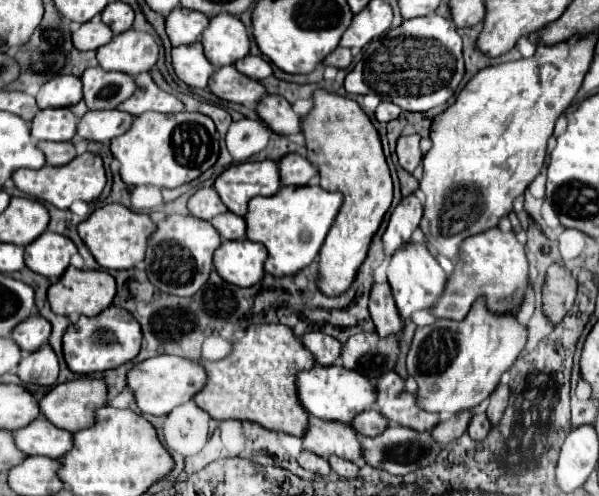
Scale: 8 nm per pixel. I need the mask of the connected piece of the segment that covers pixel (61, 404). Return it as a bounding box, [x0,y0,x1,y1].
[40,376,108,432]

